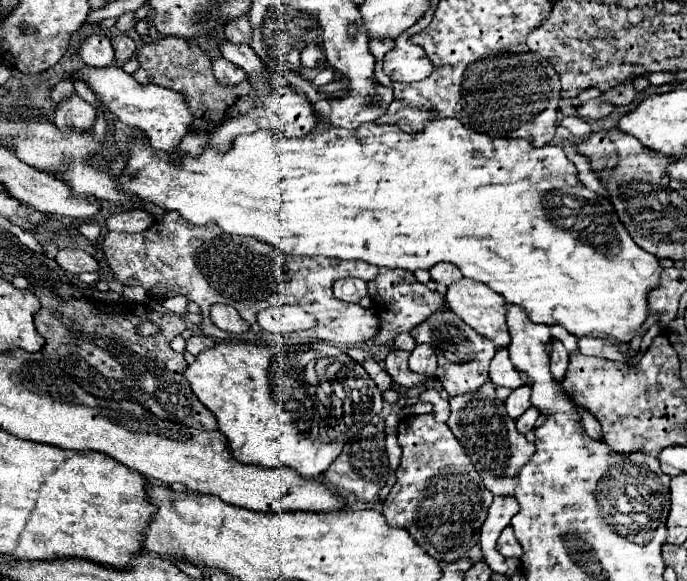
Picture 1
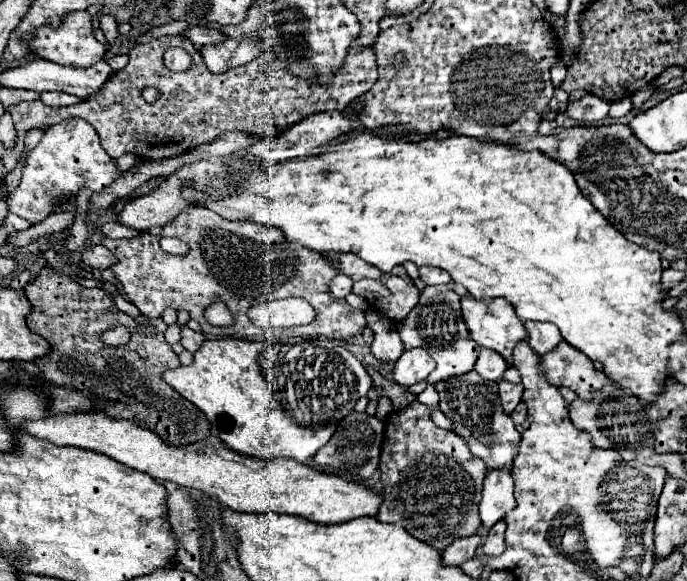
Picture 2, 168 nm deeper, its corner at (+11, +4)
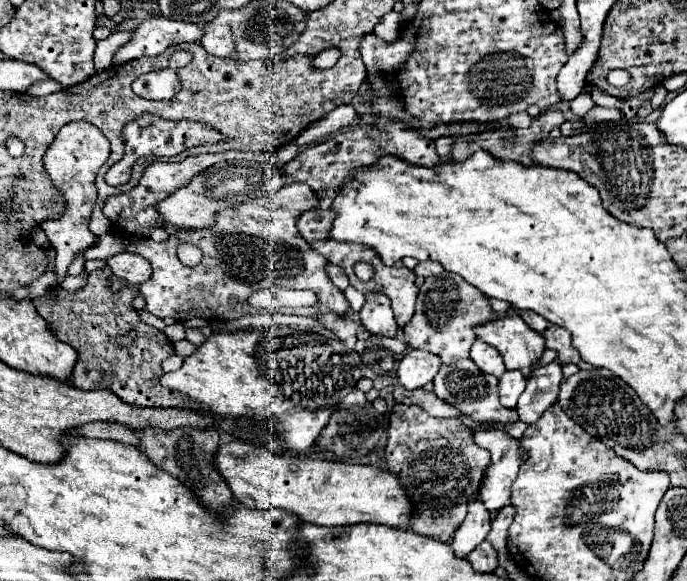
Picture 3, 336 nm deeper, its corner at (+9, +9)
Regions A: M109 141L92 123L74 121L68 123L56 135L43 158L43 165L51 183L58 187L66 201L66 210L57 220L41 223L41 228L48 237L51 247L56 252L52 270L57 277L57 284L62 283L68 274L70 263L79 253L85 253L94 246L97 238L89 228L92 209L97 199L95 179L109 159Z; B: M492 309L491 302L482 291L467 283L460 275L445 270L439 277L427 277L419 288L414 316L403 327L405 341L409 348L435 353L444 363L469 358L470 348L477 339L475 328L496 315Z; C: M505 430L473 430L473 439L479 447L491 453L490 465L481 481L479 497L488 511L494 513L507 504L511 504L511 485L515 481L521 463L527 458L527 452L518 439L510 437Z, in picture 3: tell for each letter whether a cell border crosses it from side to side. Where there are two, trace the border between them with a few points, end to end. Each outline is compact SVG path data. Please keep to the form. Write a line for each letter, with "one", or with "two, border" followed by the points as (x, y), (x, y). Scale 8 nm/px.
A: one
B: one
C: one

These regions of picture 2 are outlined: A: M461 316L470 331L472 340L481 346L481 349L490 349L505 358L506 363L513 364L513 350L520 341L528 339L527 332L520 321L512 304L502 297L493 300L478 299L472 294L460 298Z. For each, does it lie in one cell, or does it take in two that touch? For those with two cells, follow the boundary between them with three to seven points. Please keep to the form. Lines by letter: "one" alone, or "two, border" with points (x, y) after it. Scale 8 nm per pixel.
A: one

